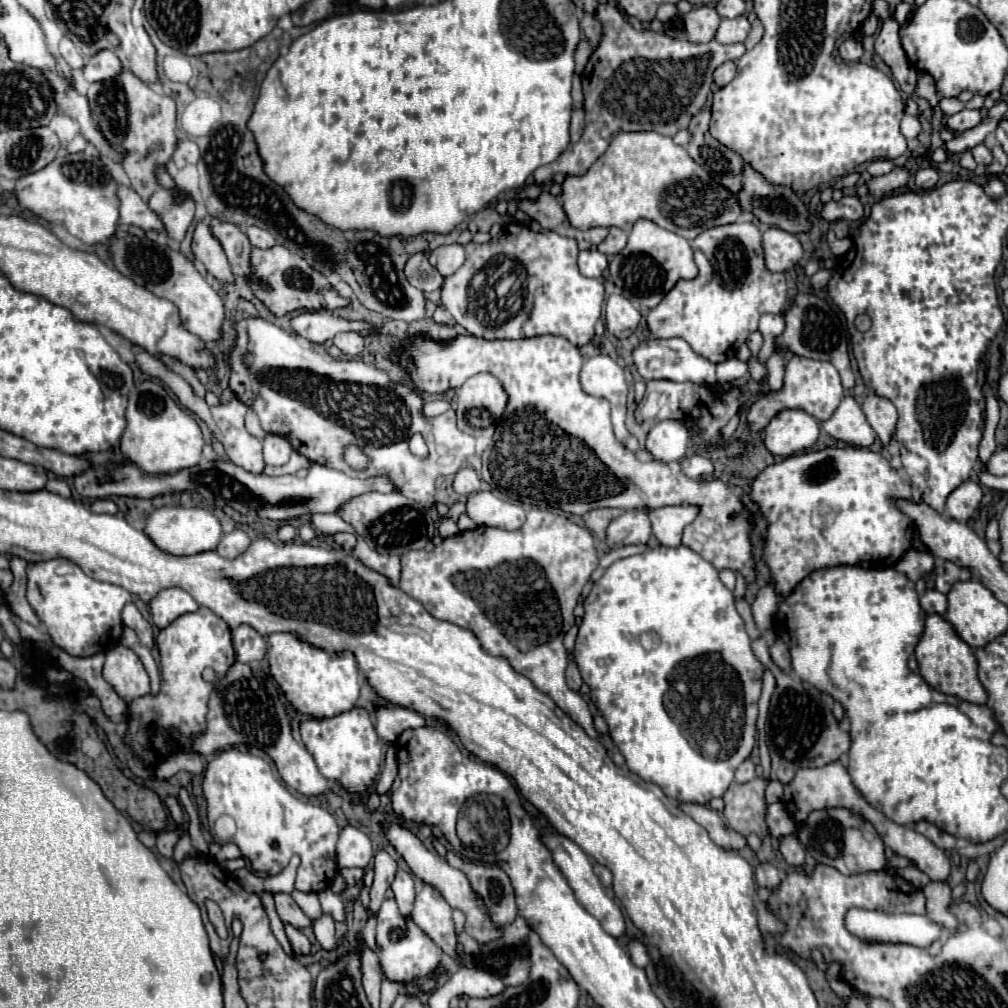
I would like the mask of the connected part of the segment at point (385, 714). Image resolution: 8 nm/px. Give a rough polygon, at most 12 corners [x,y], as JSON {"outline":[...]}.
{"outline":[[374,705],[376,733],[394,743],[404,729],[426,725],[416,711]]}

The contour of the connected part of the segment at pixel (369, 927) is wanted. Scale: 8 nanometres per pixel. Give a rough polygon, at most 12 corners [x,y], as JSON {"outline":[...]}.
{"outline":[[369,913],[368,921],[362,929],[366,943],[376,949],[377,918]]}

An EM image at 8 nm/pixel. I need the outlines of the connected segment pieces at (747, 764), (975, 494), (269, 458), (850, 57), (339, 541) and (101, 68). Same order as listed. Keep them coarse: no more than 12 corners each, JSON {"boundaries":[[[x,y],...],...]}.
{"boundaries":[[[752,759],[738,767],[736,781],[746,783],[756,777]],[[966,481],[946,501],[956,521],[978,517],[982,489]],[[280,435],[264,439],[264,463],[284,465],[292,447]],[[858,37],[850,39],[838,47],[844,61],[858,61],[864,53]],[[336,533],[334,543],[344,551],[356,545],[354,535]],[[106,51],[84,67],[86,81],[108,81],[124,71]]]}

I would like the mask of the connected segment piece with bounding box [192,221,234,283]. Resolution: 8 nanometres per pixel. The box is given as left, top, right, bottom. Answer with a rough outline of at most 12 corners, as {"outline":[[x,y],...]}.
{"outline":[[208,221],[196,225],[192,251],[218,281],[234,283]]}

